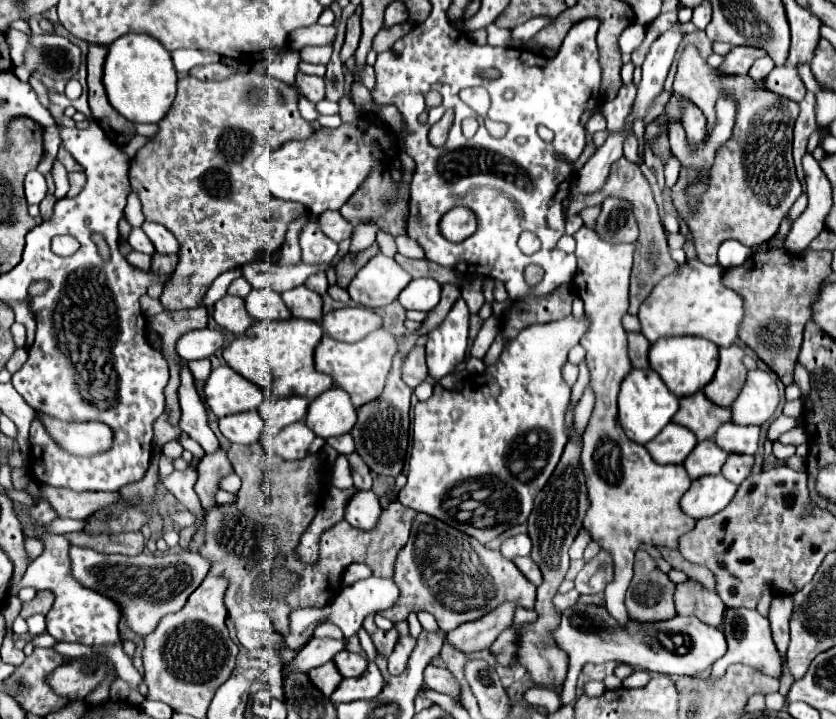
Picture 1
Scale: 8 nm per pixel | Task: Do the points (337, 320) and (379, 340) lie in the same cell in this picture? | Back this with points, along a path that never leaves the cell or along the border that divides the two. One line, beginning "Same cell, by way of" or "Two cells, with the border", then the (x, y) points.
Two cells, with the border (325, 334), (333, 337), (336, 341), (355, 343), (367, 337), (370, 333), (383, 328)

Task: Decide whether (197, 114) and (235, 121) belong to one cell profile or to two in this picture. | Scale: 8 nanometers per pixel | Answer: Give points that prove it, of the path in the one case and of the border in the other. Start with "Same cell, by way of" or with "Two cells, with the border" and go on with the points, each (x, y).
Same cell, by way of (216, 119)

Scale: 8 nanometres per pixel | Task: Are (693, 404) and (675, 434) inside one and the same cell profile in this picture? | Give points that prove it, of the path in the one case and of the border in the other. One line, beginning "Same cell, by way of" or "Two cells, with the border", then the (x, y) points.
Two cells, with the border (671, 422), (687, 427), (696, 436), (696, 439), (699, 442)

